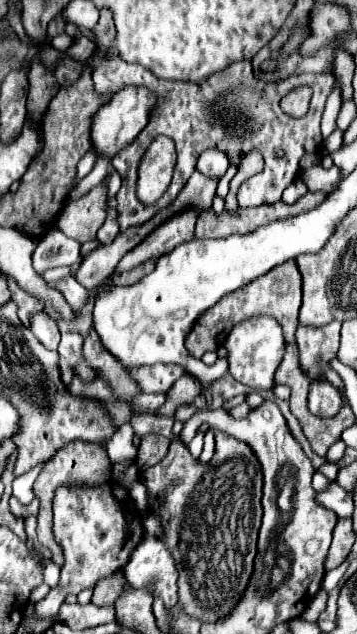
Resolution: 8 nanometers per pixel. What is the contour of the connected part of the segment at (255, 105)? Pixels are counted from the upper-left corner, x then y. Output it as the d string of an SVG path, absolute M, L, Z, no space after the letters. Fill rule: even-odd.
M115 53L97 61L95 69L115 69L115 93L127 85L143 85L149 91L153 91L153 95L157 99L157 105L151 111L149 125L139 133L139 137L131 145L121 149L111 161L115 171L123 179L123 185L117 193L117 223L121 229L143 225L143 223L151 221L161 209L173 205L175 197L181 193L187 179L191 177L199 155L205 151L205 143L209 143L209 147L225 151L230 164L236 167L239 167L239 157L249 153L251 149L259 149L263 153L265 169L261 173L253 175L251 179L247 179L237 191L237 201L241 207L257 207L263 203L281 201L283 189L287 185L291 185L297 177L299 159L307 153L315 153L323 143L319 123L321 123L325 101L337 83L333 73L303 73L303 75L291 75L277 83L263 83L263 81L255 79L251 61L233 63L225 71L219 71L213 77L209 77L207 81L203 81L201 85L181 83L181 81L163 81L163 79L157 79L151 71L143 69L141 65L125 63ZM301 85L309 85L313 89L313 99L311 99L309 111L297 119L297 117L283 113L281 99L289 91L293 91ZM235 89L239 89L239 101L227 103L227 97ZM157 135L167 135L175 141L177 167L173 173L171 189L155 205L145 207L135 197L137 165L139 165L141 155L149 147L151 139ZM277 151L283 151L283 155L279 157Z

